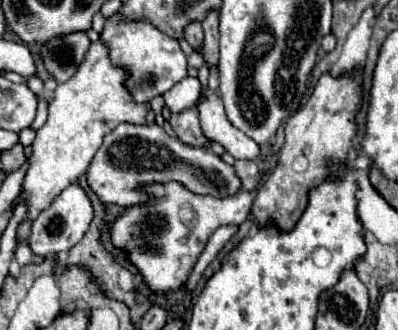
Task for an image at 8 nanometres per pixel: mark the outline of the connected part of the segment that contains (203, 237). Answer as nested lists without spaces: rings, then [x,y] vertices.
[[[178,183],[150,185],[146,187],[150,201],[138,207],[130,207],[112,225],[112,243],[130,253],[132,263],[140,269],[148,287],[156,293],[178,289],[194,269],[198,255],[202,253],[208,237],[220,225],[240,225],[248,219],[254,193],[238,191],[234,197],[214,199],[186,191]]]

